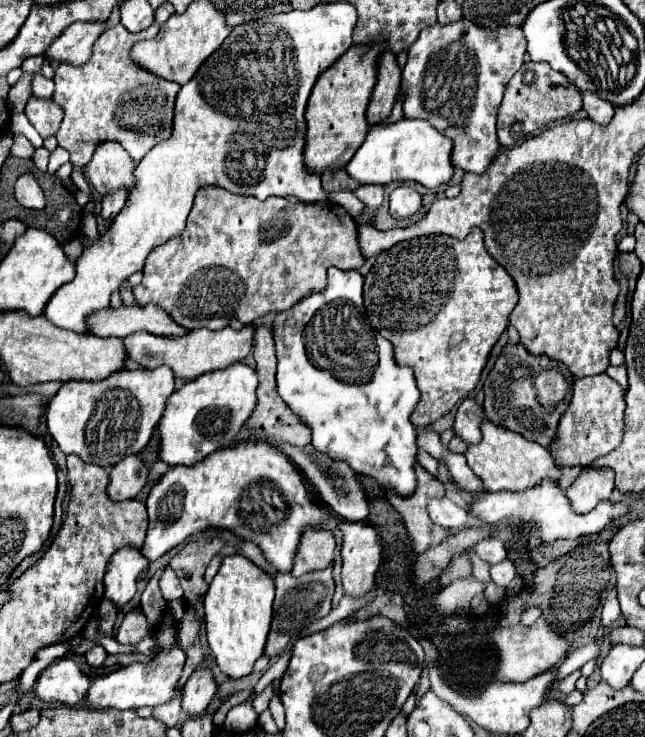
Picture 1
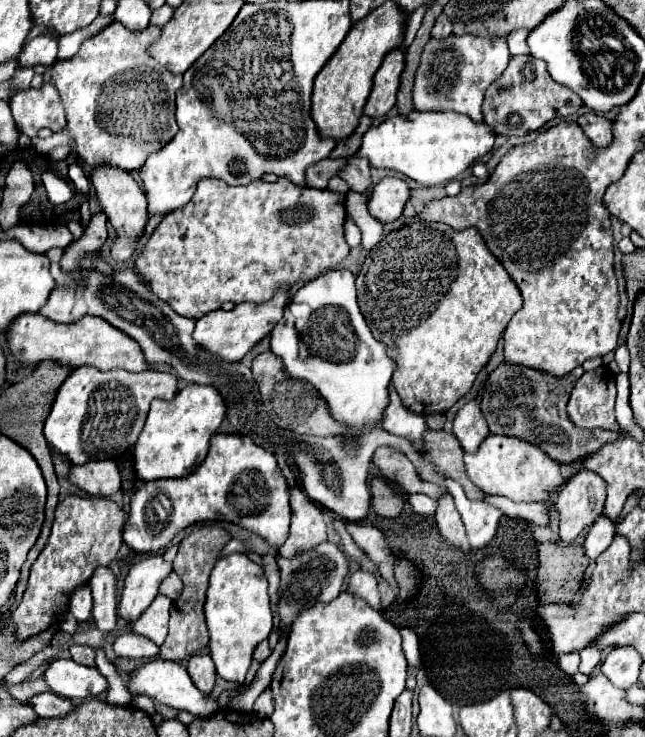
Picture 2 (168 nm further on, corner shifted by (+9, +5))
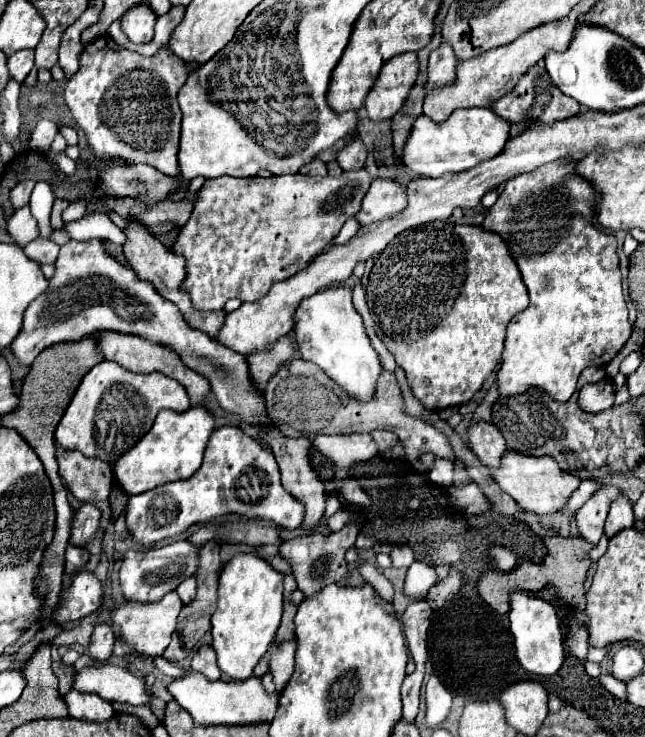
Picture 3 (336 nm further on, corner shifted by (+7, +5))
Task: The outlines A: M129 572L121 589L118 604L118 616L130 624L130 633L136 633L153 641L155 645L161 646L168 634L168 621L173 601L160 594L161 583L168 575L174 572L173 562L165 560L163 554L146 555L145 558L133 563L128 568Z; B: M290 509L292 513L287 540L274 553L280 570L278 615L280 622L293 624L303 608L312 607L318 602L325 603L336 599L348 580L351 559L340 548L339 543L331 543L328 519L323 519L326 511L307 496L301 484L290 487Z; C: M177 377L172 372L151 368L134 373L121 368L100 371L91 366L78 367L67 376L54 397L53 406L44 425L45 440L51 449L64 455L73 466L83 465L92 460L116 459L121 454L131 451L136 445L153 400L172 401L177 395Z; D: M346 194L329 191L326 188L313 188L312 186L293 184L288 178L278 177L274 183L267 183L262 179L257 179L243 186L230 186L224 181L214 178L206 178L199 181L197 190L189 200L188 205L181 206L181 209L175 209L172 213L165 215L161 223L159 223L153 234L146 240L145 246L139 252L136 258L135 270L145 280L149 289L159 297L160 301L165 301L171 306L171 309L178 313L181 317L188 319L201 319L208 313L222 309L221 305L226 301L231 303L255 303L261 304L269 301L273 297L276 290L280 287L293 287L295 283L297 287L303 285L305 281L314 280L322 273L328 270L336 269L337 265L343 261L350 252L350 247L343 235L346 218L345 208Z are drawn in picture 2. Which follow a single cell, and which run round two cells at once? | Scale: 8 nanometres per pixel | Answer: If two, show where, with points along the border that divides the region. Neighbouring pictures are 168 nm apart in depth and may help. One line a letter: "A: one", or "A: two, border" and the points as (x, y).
A: two, border (160, 594), (145, 609), (130, 624)
B: two, border (329, 538), (308, 551), (299, 551), (290, 557), (281, 556), (276, 551)
C: one
D: one

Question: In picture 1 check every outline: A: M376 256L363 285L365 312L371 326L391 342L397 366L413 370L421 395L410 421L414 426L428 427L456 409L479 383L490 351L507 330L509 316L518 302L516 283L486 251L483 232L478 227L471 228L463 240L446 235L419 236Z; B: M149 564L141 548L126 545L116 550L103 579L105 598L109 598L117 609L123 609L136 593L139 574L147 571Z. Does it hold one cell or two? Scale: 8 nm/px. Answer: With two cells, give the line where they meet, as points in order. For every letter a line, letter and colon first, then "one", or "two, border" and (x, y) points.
A: one
B: one

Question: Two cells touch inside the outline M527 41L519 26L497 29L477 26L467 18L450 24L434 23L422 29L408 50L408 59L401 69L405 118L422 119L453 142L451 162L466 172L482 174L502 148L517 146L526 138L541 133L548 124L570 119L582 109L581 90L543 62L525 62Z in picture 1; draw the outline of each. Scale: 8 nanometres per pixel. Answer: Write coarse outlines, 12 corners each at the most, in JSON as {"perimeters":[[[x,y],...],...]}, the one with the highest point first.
{"perimeters":[[[519,26],[422,29],[401,69],[405,118],[482,174],[524,64]],[[524,62],[497,113],[502,148],[582,109],[581,90]]]}

